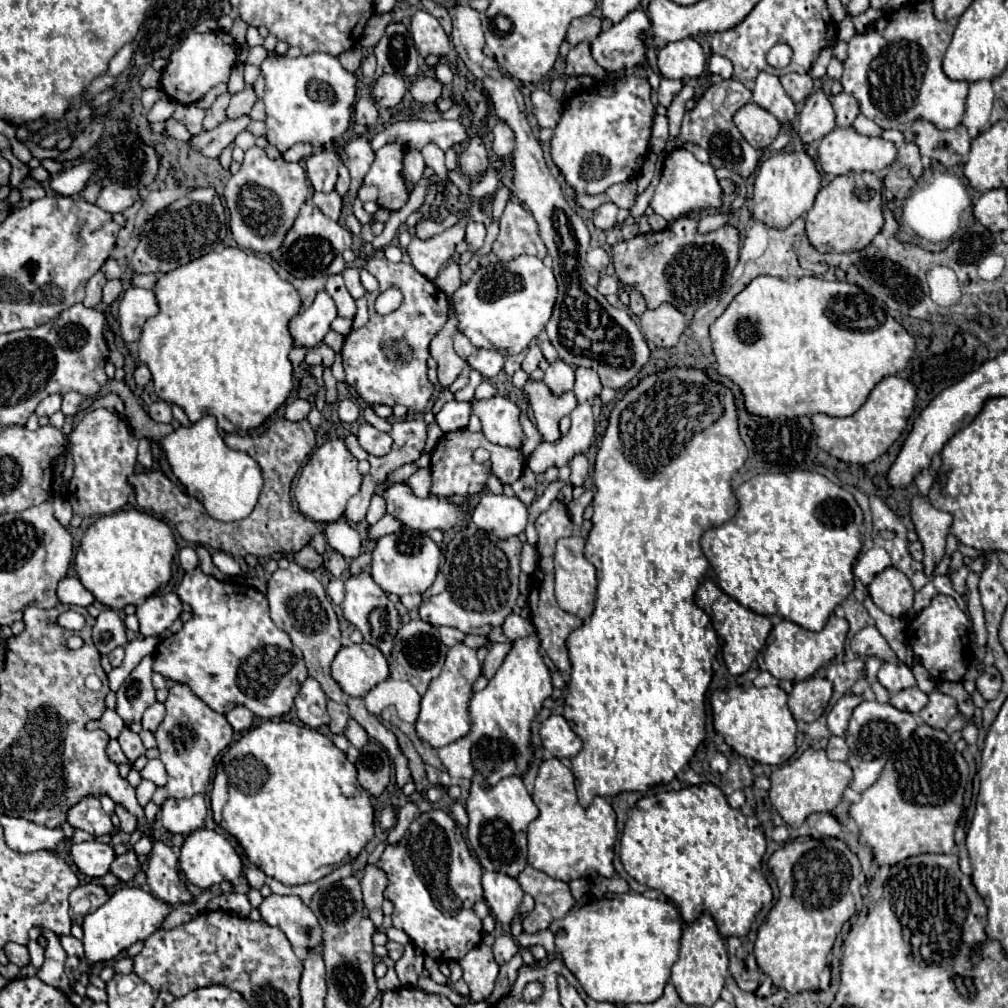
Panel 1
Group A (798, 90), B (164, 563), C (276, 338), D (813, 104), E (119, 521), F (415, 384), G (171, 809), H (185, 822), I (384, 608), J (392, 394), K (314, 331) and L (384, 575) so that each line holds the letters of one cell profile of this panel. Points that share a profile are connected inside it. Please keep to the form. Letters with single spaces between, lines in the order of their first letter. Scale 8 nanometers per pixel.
A
B E
C
D
F J
G H
I
K
L

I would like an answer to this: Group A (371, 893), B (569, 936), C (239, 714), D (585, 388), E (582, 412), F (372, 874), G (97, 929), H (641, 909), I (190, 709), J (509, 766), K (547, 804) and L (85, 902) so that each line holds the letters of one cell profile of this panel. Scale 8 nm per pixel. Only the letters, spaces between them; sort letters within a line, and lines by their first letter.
A F
B H
C
D
E
G
I
J
K
L

